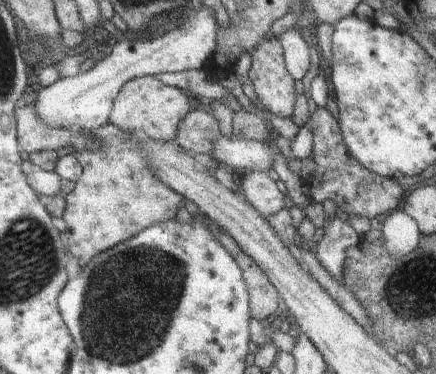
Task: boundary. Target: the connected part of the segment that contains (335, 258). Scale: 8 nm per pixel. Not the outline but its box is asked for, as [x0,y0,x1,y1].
[312,218,358,282]

